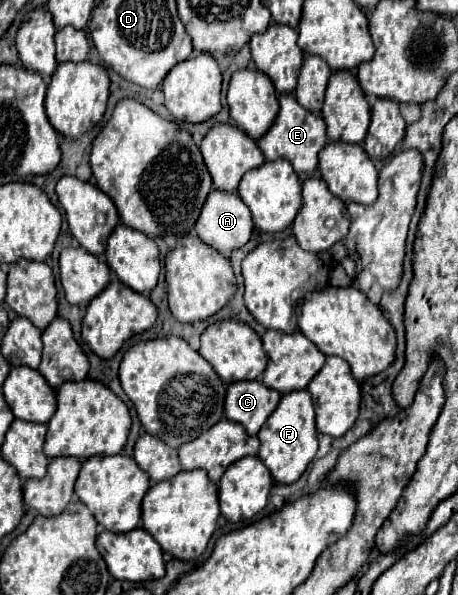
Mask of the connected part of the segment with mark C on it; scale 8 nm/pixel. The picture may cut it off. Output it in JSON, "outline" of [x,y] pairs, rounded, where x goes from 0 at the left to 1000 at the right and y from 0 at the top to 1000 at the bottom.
{"outline":[[[509,642],[496,652],[491,696],[500,706],[531,713],[531,719],[557,733],[579,713],[587,696],[605,686],[614,662],[583,652],[574,642]]]}

